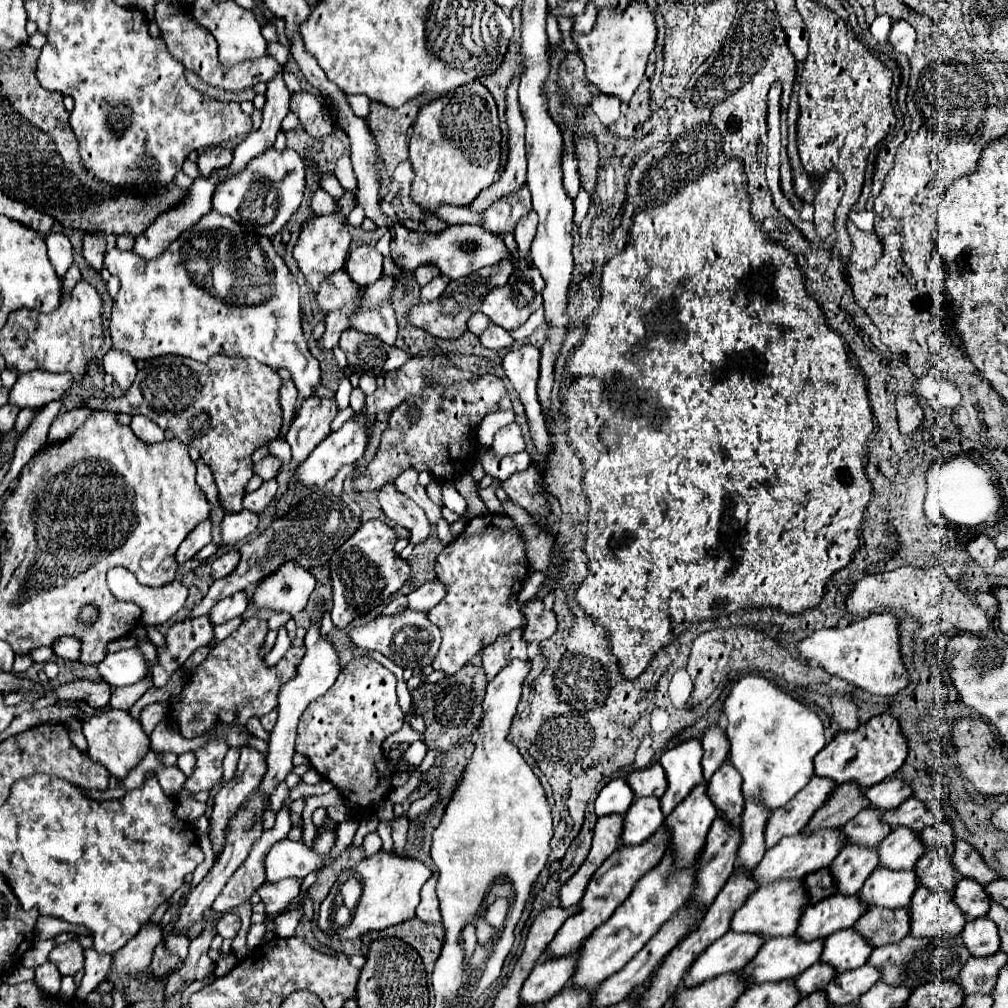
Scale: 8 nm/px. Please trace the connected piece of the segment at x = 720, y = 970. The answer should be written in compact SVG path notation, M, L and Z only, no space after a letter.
M729 931L693 961L683 979L683 987L697 987L719 975L743 969L755 957L759 945L763 945L763 939L759 935Z

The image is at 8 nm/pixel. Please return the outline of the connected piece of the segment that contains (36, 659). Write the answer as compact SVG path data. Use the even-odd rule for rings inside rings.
M37 647L32 649L29 655L34 663L43 665L51 659L51 657L54 655L54 652L51 647Z

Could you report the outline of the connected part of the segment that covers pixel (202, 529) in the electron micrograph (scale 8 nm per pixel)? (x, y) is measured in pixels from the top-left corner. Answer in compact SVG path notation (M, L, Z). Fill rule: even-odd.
M205 519L203 523L199 523L187 535L187 539L179 545L179 551L177 551L177 557L175 557L177 563L185 563L187 559L191 559L207 543L211 543L211 523L209 523L209 519Z

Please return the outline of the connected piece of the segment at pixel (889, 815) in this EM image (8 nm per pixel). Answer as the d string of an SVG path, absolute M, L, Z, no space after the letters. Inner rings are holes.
M909 797L907 801L903 801L899 807L891 809L891 811L883 811L881 821L887 823L891 829L895 827L911 827L911 831L923 831L925 827L935 825L941 819L941 811L939 813L927 813L923 803ZM937 815L937 817L935 817Z

